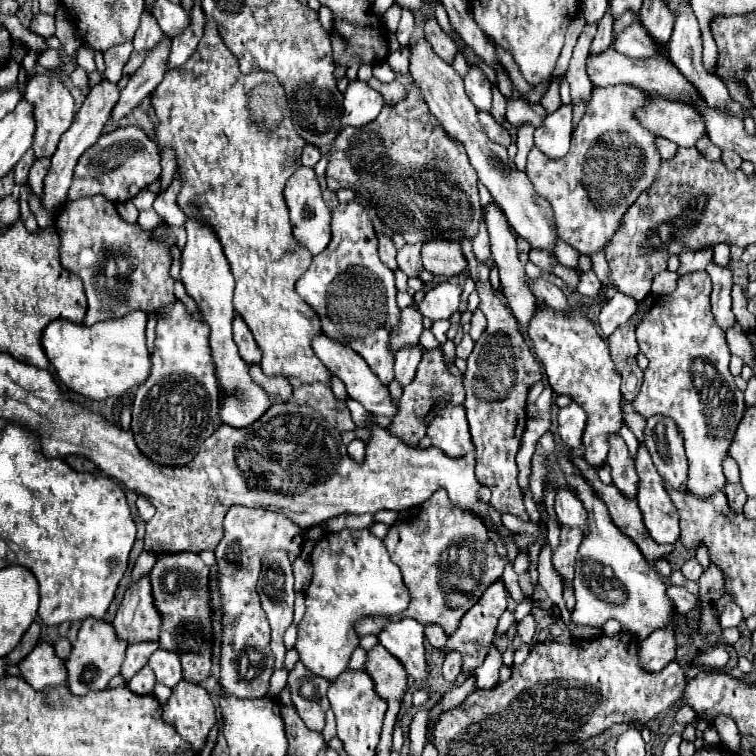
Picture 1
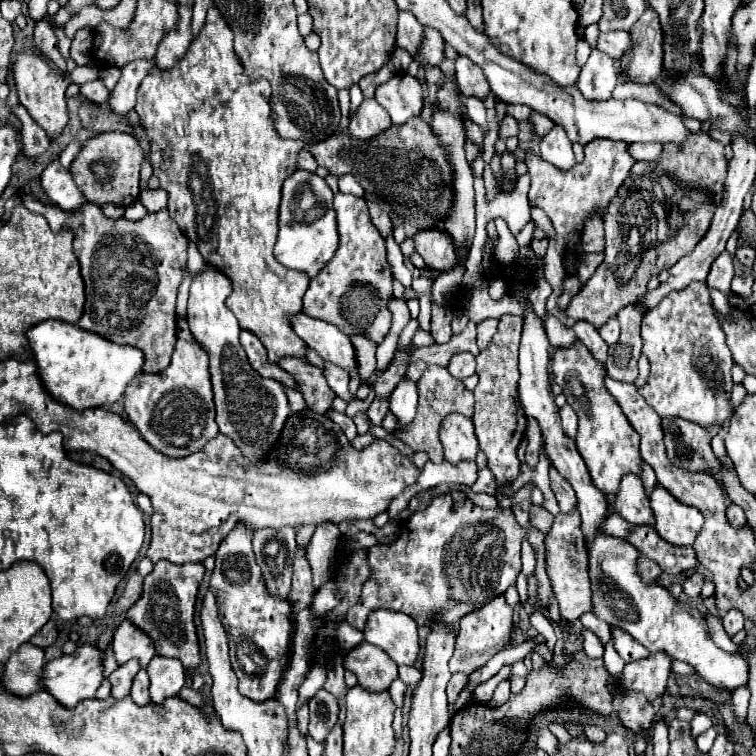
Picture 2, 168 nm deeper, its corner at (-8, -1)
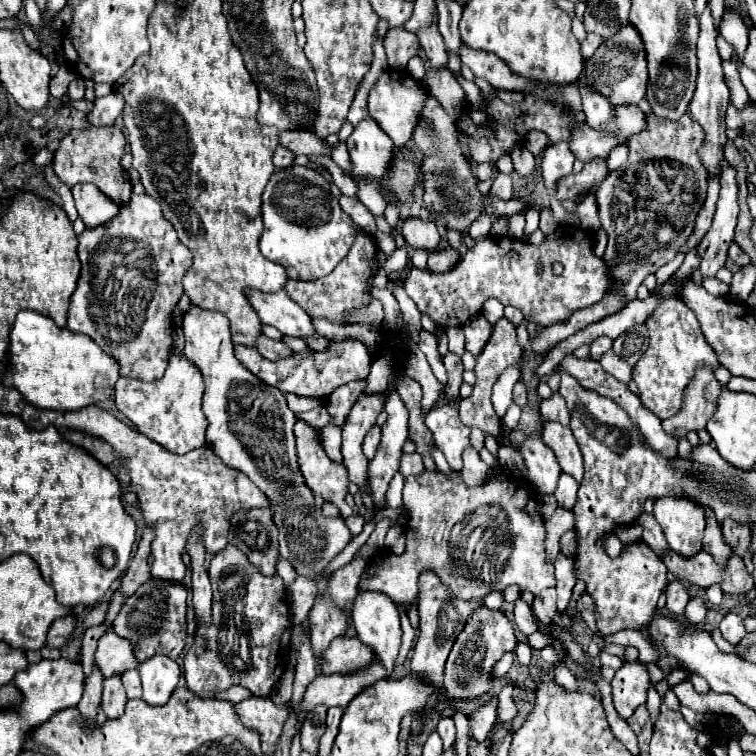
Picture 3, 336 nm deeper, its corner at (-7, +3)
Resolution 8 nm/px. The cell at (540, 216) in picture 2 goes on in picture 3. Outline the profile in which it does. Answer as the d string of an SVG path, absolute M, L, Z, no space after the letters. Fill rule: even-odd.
M428 98L422 120L416 128L416 136L412 136L412 146L418 148L424 156L424 204L432 204L436 210L436 220L446 224L446 228L452 230L464 230L470 226L478 214L480 206L484 206L486 212L498 212L498 216L510 216L520 210L532 208L532 202L526 198L516 198L516 200L500 200L500 198L488 198L486 204L482 204L482 194L476 188L476 172L472 164L464 158L464 152L456 140L456 126L454 120L442 110L442 106L436 102L436 98ZM488 206L492 208L488 210Z

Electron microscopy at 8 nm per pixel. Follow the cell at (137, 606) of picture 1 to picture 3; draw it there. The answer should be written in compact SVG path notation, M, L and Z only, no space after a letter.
M108 630L98 640L98 650L96 650L94 662L102 668L104 678L138 666L138 658L134 654L132 642L126 638L120 638L114 630Z

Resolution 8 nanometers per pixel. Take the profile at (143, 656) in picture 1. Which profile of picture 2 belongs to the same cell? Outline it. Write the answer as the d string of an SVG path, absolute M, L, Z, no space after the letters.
M129 660L127 664L119 666L111 676L109 676L109 682L111 682L111 696L115 700L121 700L129 694L131 690L131 682L135 678L135 674L139 672L139 662L137 660Z

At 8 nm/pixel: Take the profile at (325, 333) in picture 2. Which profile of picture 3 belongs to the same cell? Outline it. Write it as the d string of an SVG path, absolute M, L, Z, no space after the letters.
M248 290L248 300L252 302L252 306L256 306L260 320L278 328L282 334L296 338L318 336L312 318L296 302L292 302L292 298L284 290L276 294Z

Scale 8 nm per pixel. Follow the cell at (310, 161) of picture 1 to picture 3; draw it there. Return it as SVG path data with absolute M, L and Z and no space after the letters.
M278 146L276 152L274 152L274 166L276 168L286 168L286 166L292 166L294 164L294 152L286 150L284 146Z

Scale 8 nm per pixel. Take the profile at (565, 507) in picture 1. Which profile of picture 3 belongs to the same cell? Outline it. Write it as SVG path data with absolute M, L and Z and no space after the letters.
M526 438L520 454L528 468L528 480L540 494L554 494L560 480L560 466L552 450L540 438Z

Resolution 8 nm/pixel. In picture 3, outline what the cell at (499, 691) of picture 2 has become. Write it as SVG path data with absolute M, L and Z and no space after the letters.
M492 696L486 704L482 704L472 716L470 716L470 730L472 736L482 742L486 740L488 732L496 724L496 710L498 710L498 696Z

